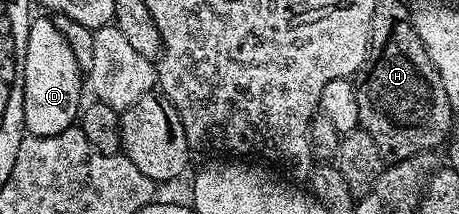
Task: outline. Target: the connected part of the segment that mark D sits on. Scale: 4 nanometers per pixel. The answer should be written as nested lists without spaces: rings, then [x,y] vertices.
[[[51,18],[32,19],[25,50],[23,71],[23,127],[32,136],[61,134],[76,123],[81,112],[79,99],[85,92],[85,73],[79,68],[73,49]]]

